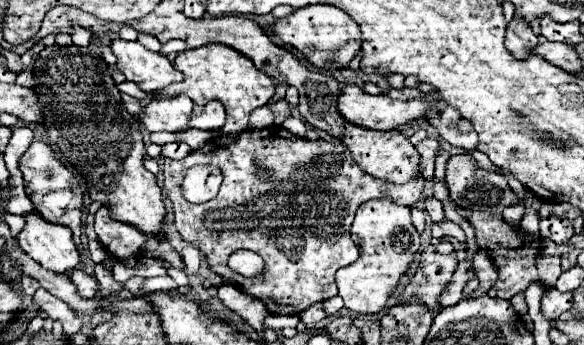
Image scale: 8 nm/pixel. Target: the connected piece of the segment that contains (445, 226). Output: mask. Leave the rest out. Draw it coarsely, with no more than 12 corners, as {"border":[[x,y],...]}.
{"border":[[435,222],[431,226],[433,238],[453,236],[459,240],[463,250],[465,244],[465,232],[457,224]]}

